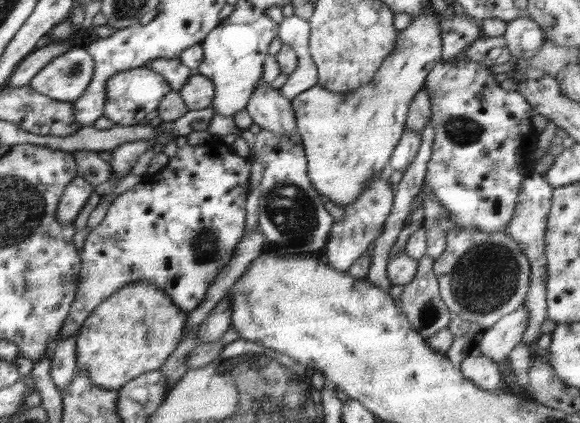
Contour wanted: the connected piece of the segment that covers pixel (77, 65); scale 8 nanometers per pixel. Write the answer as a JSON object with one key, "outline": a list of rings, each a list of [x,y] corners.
{"outline":[[[83,47],[52,59],[30,81],[30,88],[61,102],[73,102],[93,79],[94,57]]]}

